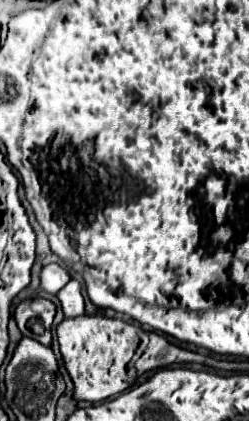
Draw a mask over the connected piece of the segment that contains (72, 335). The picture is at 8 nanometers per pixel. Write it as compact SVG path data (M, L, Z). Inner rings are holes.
M105 316L65 318L57 326L57 340L61 346L65 368L71 374L71 380L75 384L77 400L101 402L129 388L127 364L131 362L139 346L139 336L133 324L105 318Z

